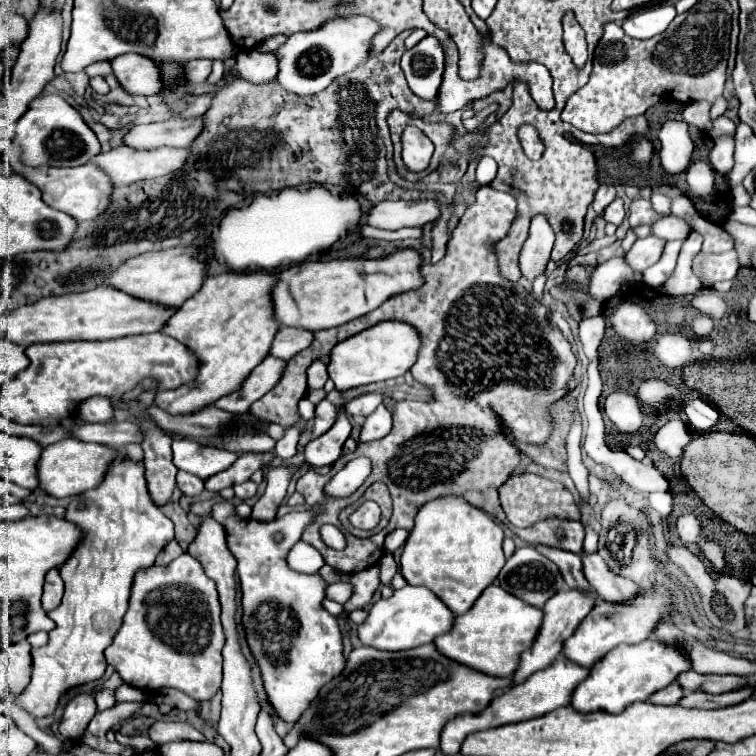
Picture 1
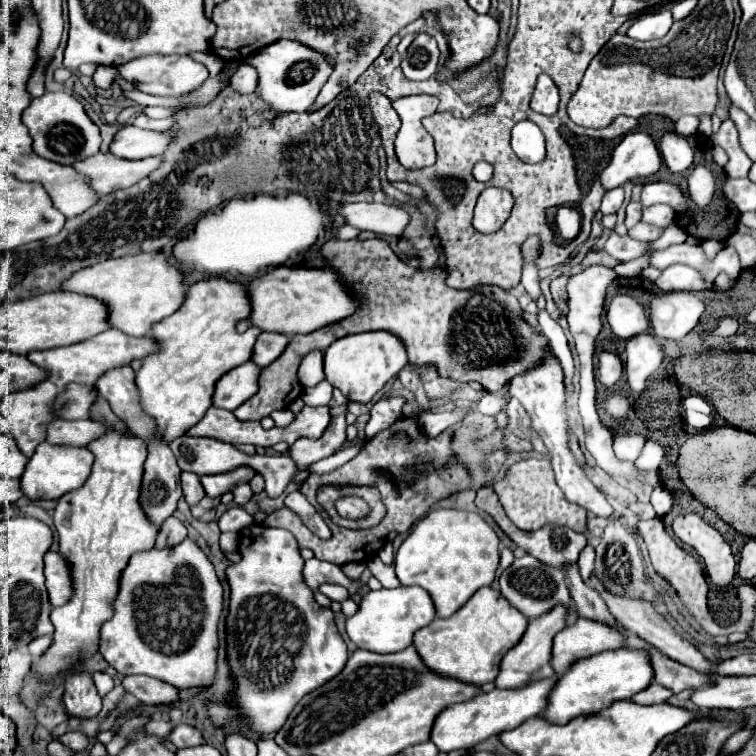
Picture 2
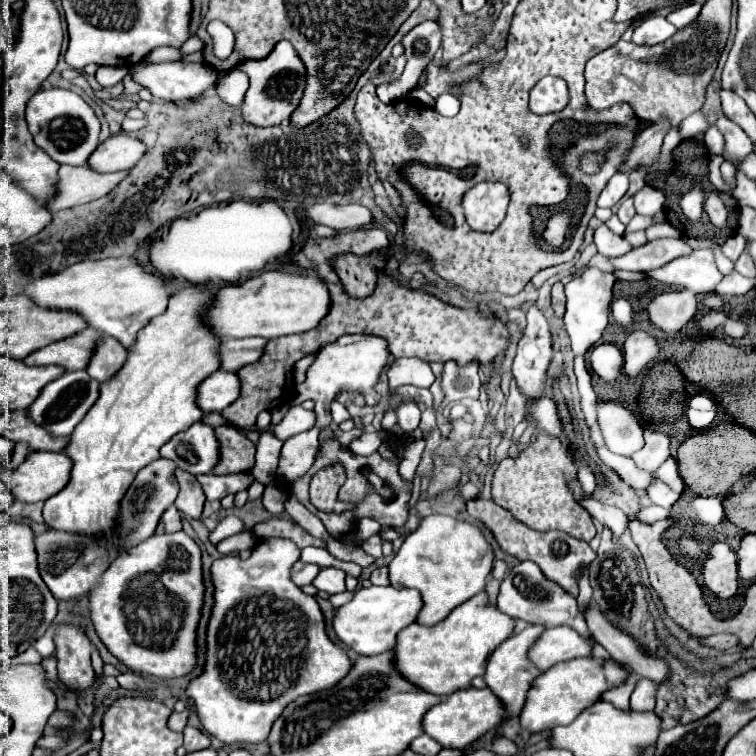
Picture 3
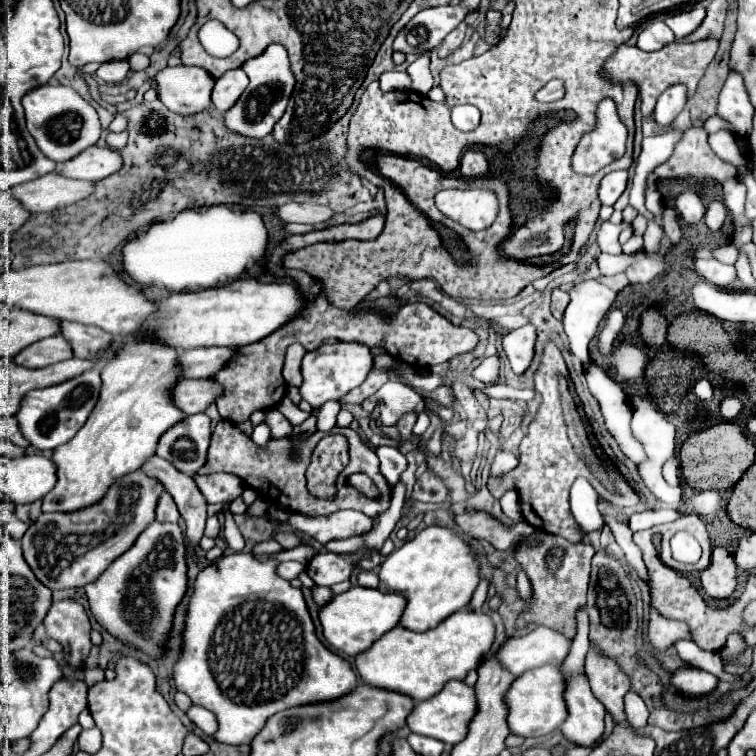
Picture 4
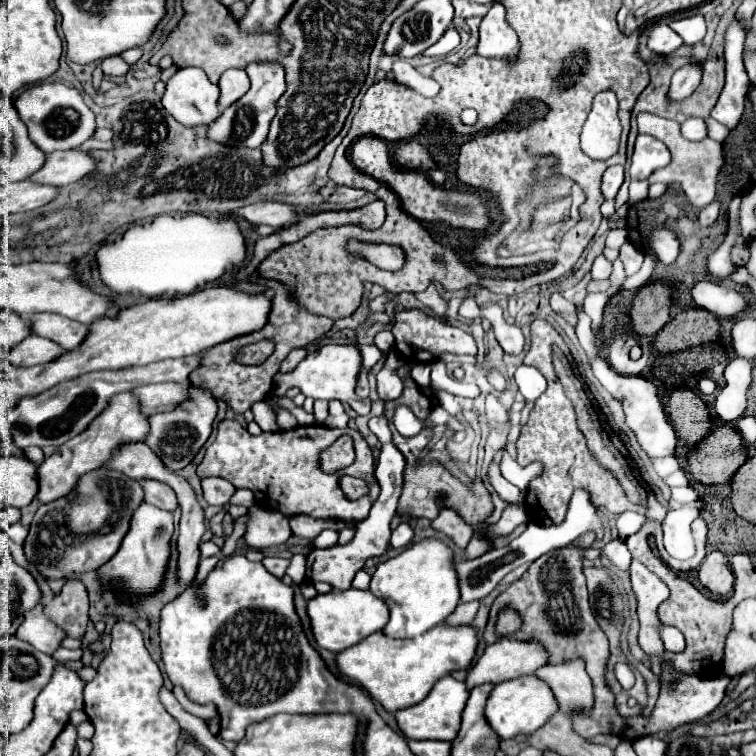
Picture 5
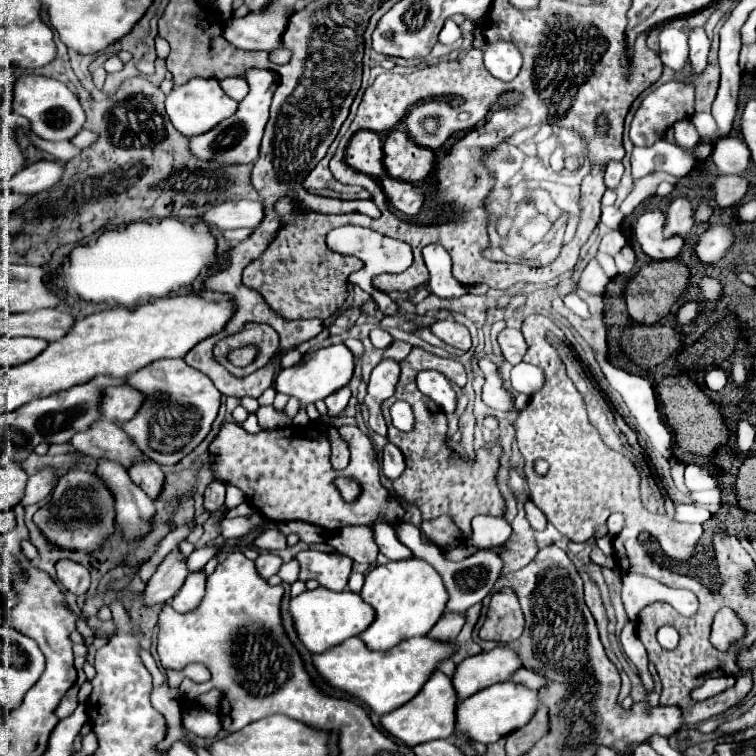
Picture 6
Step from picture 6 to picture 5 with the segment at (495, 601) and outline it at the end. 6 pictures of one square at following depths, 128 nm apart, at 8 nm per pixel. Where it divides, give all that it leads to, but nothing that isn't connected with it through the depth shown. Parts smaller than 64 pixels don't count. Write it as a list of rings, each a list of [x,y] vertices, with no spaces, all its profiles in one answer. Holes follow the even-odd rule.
[[[504,606],[498,614],[498,620],[496,620],[496,634],[508,636],[508,634],[514,634],[518,630],[520,630],[520,614],[512,612],[512,608]]]

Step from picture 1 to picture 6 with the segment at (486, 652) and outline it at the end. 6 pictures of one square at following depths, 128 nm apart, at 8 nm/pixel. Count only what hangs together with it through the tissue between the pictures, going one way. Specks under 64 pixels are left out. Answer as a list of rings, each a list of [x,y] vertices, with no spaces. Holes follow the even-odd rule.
[[[426,636],[404,640],[386,652],[372,652],[358,638],[348,638],[344,640],[344,644],[328,648],[328,652],[314,654],[312,664],[318,676],[332,690],[360,700],[374,714],[382,716],[416,696],[424,682],[430,678],[430,674],[436,670],[436,664],[444,658],[450,658],[452,652],[454,644],[438,644],[436,640],[430,640]]]

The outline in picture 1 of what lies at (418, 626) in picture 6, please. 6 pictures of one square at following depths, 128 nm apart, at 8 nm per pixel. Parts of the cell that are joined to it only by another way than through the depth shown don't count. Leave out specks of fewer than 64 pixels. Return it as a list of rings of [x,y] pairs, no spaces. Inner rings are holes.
[[[446,496],[432,500],[418,510],[416,526],[402,548],[400,572],[410,586],[430,588],[460,616],[472,608],[506,564],[502,540],[502,528],[484,510],[468,504],[464,498]]]

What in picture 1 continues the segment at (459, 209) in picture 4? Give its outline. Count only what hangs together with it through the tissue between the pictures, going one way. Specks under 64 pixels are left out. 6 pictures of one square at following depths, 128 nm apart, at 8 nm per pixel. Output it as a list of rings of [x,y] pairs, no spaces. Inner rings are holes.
[[[489,185],[482,186],[476,192],[476,202],[466,208],[454,228],[446,256],[438,264],[420,268],[420,274],[424,276],[424,284],[420,288],[392,296],[378,310],[372,310],[340,328],[314,332],[314,342],[304,348],[304,352],[298,352],[292,360],[288,360],[280,384],[256,400],[248,410],[256,416],[256,420],[276,422],[286,428],[300,420],[296,414],[296,404],[308,392],[306,368],[312,360],[328,356],[340,340],[386,320],[406,322],[416,328],[422,346],[410,372],[414,380],[434,390],[434,402],[398,402],[390,434],[376,442],[360,442],[354,454],[344,454],[334,462],[332,472],[338,472],[356,456],[370,458],[372,474],[352,496],[324,496],[322,488],[328,480],[332,480],[330,474],[318,476],[314,472],[306,472],[296,484],[296,490],[306,498],[304,508],[314,508],[316,504],[324,506],[322,514],[318,514],[302,534],[302,542],[314,546],[326,564],[344,574],[354,574],[370,564],[378,564],[384,550],[384,536],[396,528],[410,532],[414,528],[418,508],[444,496],[462,496],[464,500],[470,500],[472,506],[496,516],[530,546],[544,544],[582,554],[584,526],[580,522],[552,518],[520,530],[508,522],[502,506],[498,506],[498,486],[504,484],[518,464],[518,450],[504,436],[504,426],[524,442],[544,444],[550,434],[550,424],[544,414],[550,404],[562,400],[566,394],[566,382],[576,364],[570,344],[558,328],[554,334],[546,306],[532,298],[532,294],[528,294],[522,286],[508,282],[498,274],[492,244],[508,234],[516,214],[514,196],[494,190]],[[374,482],[384,482],[394,502],[394,514],[388,526],[374,534],[374,538],[356,538],[344,532],[348,542],[346,548],[340,552],[328,548],[320,540],[318,528],[322,524],[340,526],[338,512],[358,500],[358,496],[364,494],[364,490]]]

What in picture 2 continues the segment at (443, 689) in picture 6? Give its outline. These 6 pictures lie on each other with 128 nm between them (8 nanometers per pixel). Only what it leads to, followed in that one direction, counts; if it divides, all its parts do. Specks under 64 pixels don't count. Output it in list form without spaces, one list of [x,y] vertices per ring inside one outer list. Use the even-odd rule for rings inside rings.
[[[548,678],[548,680],[532,682],[520,690],[494,688],[492,692],[478,692],[474,700],[452,704],[436,716],[430,740],[438,746],[440,752],[446,752],[446,754],[452,750],[474,748],[478,742],[486,740],[488,736],[512,730],[512,728],[520,726],[524,720],[538,716],[546,706],[546,698],[548,698],[548,692],[552,690],[554,682],[556,682],[556,678]]]

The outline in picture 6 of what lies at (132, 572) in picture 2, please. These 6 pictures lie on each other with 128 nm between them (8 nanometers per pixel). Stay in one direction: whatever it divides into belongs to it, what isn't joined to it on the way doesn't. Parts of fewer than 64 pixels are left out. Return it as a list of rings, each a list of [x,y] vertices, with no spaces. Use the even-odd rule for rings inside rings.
[[[96,460],[96,476],[100,476],[114,494],[116,520],[124,528],[124,534],[130,538],[146,534],[156,512],[146,492],[130,480],[128,472],[124,472],[120,464],[108,464],[108,460]]]

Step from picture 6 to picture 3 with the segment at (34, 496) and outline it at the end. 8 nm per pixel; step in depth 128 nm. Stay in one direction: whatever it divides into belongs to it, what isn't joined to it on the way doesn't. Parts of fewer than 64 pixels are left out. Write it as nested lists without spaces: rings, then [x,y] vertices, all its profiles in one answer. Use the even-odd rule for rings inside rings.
[[[184,288],[176,292],[168,302],[166,312],[152,318],[138,332],[132,348],[128,348],[124,366],[110,380],[100,384],[100,398],[88,410],[82,424],[76,426],[76,430],[70,434],[68,444],[62,450],[62,454],[72,460],[72,472],[70,482],[44,502],[44,522],[48,526],[82,534],[104,534],[112,530],[116,524],[120,500],[138,470],[142,470],[148,462],[160,458],[160,446],[166,444],[174,434],[190,428],[202,418],[202,410],[196,406],[196,386],[220,366],[216,356],[218,340],[200,320],[200,312],[208,306],[210,292],[212,290],[198,288]]]

